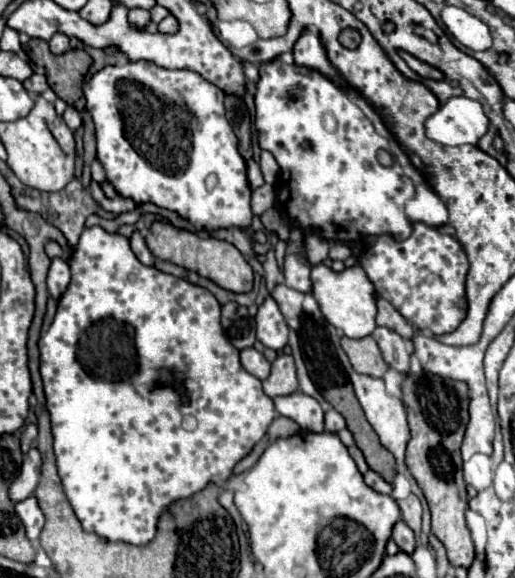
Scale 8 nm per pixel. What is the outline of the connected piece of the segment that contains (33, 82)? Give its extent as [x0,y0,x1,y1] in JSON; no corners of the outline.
[23,71,49,95]

